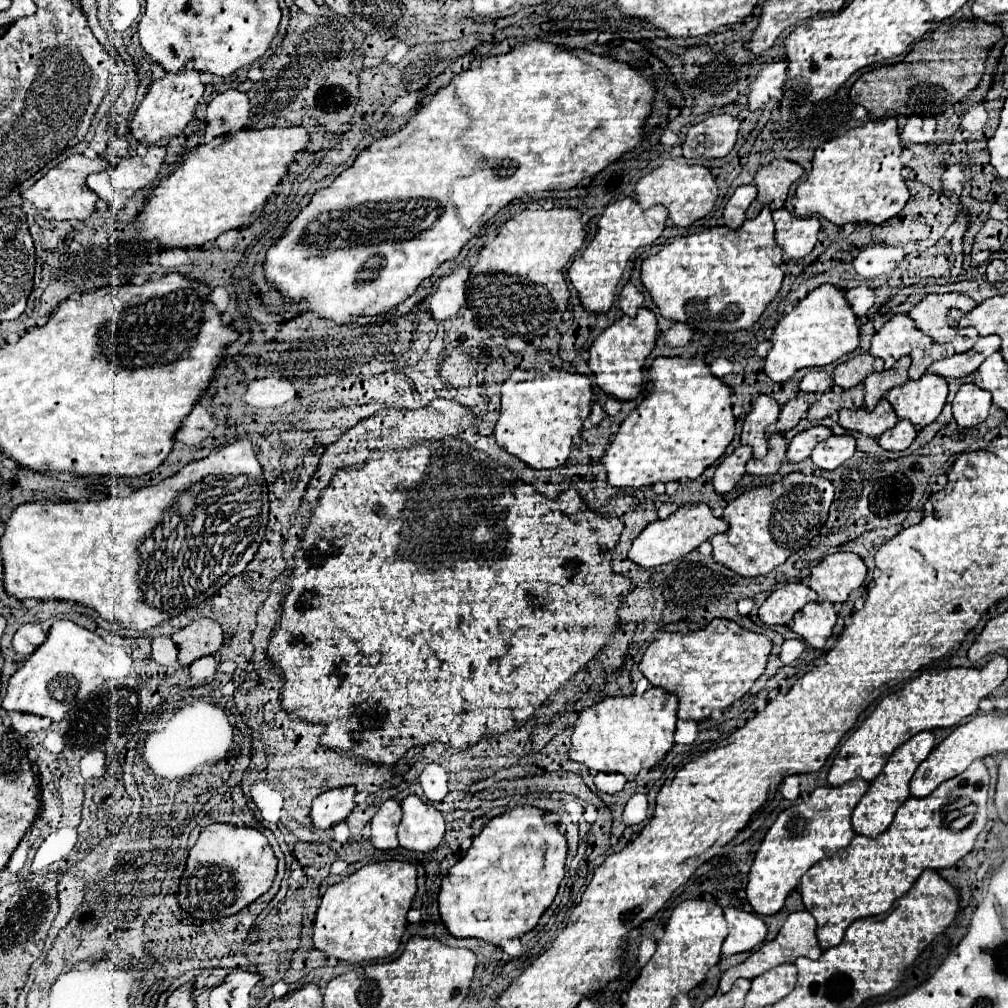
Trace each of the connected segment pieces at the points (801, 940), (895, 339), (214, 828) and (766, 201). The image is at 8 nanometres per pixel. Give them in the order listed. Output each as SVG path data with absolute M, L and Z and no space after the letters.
M809 910L791 912L791 914L787 916L785 924L781 926L779 934L777 934L771 942L765 942L765 944L763 944L757 952L753 952L745 962L741 962L741 964L729 968L727 972L723 972L721 982L719 982L719 990L721 990L721 992L729 992L731 986L733 986L733 982L735 982L737 978L753 980L753 978L757 978L759 974L771 970L771 968L775 968L775 966L779 966L779 964L795 962L799 956L809 956L811 960L817 960L817 958L821 956L821 952L823 952L823 950L821 950L821 946L819 946L819 942L817 942L817 938L815 938L815 918L813 918L813 914L811 914Z
M895 314L891 320L883 324L883 328L871 340L871 356L881 358L885 368L891 368L901 356L909 354L915 348L927 350L933 344L929 336L925 336L907 314Z
M209 824L201 830L195 846L189 850L179 880L179 906L197 920L223 920L265 894L271 888L275 872L277 858L259 830L235 824Z
M773 160L771 164L765 164L755 174L755 186L757 186L757 198L755 204L749 206L747 218L755 218L763 206L769 206L771 210L777 210L783 206L787 192L793 182L797 182L803 176L803 168L789 160Z

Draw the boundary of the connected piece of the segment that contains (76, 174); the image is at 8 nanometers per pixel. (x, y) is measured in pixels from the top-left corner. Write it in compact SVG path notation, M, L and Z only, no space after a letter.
M73 154L59 166L51 168L29 190L25 190L23 198L33 202L47 220L87 220L93 214L95 202L99 196L87 188L85 178L93 172L101 172L101 170L109 170L109 168L111 168L111 164L103 158L87 158L83 154Z

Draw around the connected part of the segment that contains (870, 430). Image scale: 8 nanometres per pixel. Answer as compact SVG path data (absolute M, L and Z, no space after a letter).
M883 398L873 412L859 408L859 410L841 410L839 412L839 424L845 430L857 430L871 438L879 438L885 430L893 428L897 424L897 414L893 412L891 404Z

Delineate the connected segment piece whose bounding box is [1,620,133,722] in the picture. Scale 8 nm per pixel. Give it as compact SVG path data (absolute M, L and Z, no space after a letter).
M57 620L49 630L47 640L9 678L1 706L7 712L27 712L57 722L77 704L77 700L91 694L105 680L127 676L131 662L131 656L123 648L107 644L95 632L81 628L71 620Z

